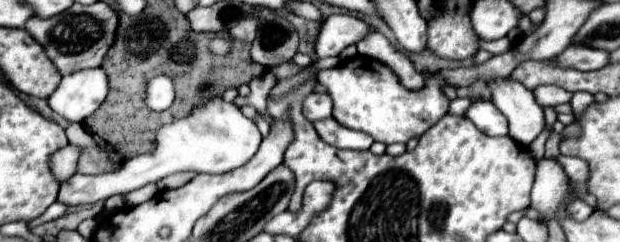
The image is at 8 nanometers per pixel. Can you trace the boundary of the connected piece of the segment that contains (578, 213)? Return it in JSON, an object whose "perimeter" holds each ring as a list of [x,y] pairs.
{"perimeter":[[[575,198],[571,204],[573,204],[573,206],[569,208],[569,210],[571,210],[571,216],[577,218],[577,220],[585,220],[585,218],[589,218],[591,212],[593,212],[593,208],[591,208],[587,202],[583,202],[581,198]]]}

